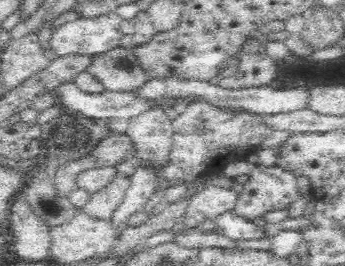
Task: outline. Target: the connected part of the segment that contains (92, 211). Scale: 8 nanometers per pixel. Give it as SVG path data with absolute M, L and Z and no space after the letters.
M118 172L114 180L106 188L91 195L91 198L81 210L92 219L112 219L115 210L125 197L129 184L129 177Z

